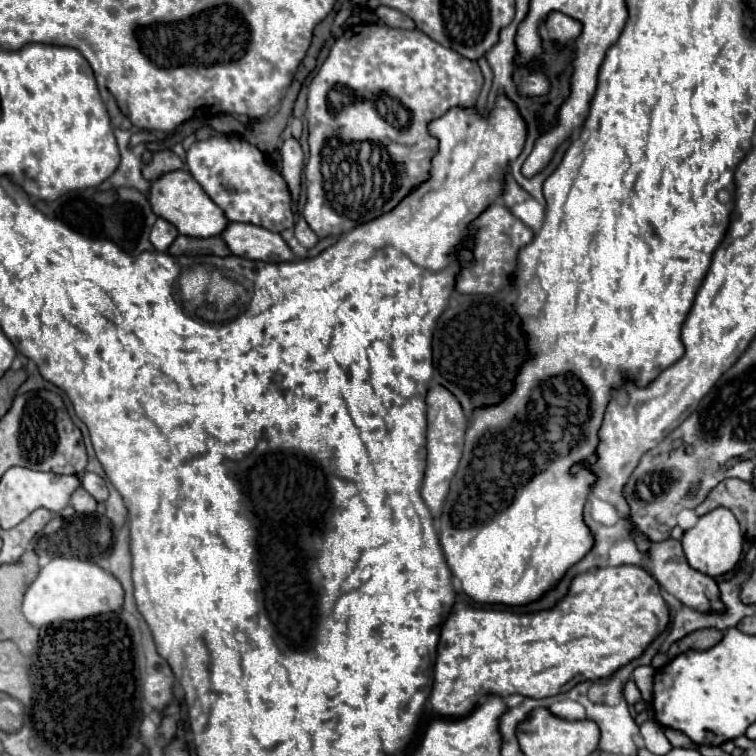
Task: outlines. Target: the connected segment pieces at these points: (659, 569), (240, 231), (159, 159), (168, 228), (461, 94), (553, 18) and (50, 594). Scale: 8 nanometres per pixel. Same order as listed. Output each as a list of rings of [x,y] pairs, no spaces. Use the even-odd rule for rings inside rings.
[[[636,533],[634,537],[636,537],[636,543],[638,543],[638,549],[640,551],[648,551],[648,559],[646,561],[652,565],[654,577],[660,583],[662,589],[666,589],[668,593],[678,597],[680,603],[684,603],[684,605],[688,605],[688,607],[692,607],[696,611],[722,611],[724,609],[724,605],[720,601],[720,593],[718,593],[716,581],[688,565],[680,541],[668,539],[668,541],[662,541],[662,543],[646,543],[646,539],[640,533]]]
[[[230,223],[228,229],[222,233],[222,237],[234,255],[246,259],[266,263],[282,263],[296,259],[296,255],[292,253],[288,243],[280,237],[280,233],[272,233],[258,225]]]
[[[166,149],[166,151],[154,153],[150,165],[144,165],[144,167],[142,167],[142,175],[144,175],[144,179],[148,179],[148,181],[156,181],[156,179],[162,177],[164,173],[178,171],[178,169],[184,169],[184,161],[180,161],[178,155],[174,155],[170,149]]]
[[[162,217],[154,223],[154,229],[150,233],[150,241],[152,241],[154,249],[158,249],[158,251],[168,251],[168,247],[174,243],[176,237],[178,237],[178,229]]]
[[[354,25],[350,27],[342,37],[336,39],[336,43],[330,49],[328,59],[324,61],[324,65],[320,67],[320,71],[316,73],[316,77],[312,79],[310,87],[308,87],[308,109],[306,109],[306,117],[308,117],[308,145],[310,145],[310,157],[308,157],[308,165],[306,165],[306,187],[308,187],[308,201],[304,207],[304,217],[308,221],[308,225],[312,227],[312,231],[324,239],[328,235],[340,235],[340,233],[348,233],[350,229],[368,223],[388,211],[392,211],[414,187],[418,187],[422,181],[426,181],[426,177],[430,177],[430,161],[434,157],[434,153],[438,153],[438,139],[434,139],[428,131],[428,123],[442,117],[448,109],[452,107],[474,107],[476,99],[480,95],[484,83],[484,75],[478,67],[476,61],[470,61],[466,57],[462,57],[460,53],[454,53],[452,49],[446,49],[442,45],[438,45],[434,39],[426,37],[426,33],[418,31],[418,29],[390,29],[388,25]],[[374,145],[382,147],[382,151],[386,151],[390,155],[390,161],[380,157],[380,161],[374,161]]]
[[[550,13],[544,27],[548,29],[550,33],[550,39],[554,39],[556,43],[566,43],[566,41],[574,41],[580,31],[582,31],[582,25],[562,13]]]
[[[54,557],[48,565],[44,565],[36,577],[36,581],[28,587],[22,603],[24,617],[34,627],[48,627],[52,623],[62,621],[78,621],[90,615],[110,613],[122,607],[124,591],[118,579],[100,569],[92,561],[84,561],[78,557]]]

